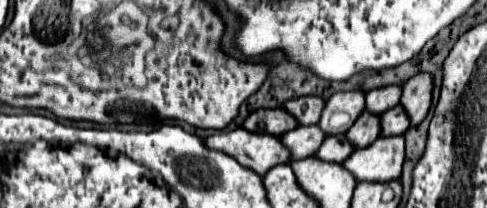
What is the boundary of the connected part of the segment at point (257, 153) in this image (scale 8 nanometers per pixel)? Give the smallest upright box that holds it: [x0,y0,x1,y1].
[205,128,291,176]

